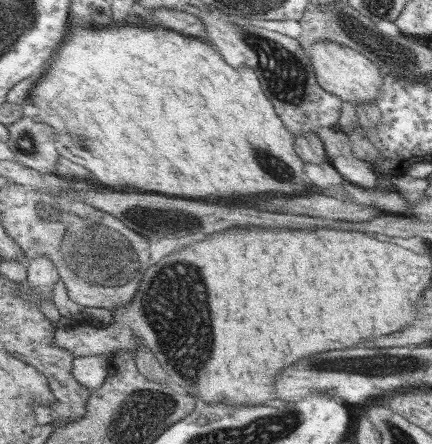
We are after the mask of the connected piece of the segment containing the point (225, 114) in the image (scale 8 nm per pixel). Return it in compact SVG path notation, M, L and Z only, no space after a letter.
M135 16L125 22L113 20L105 26L83 26L73 20L63 42L55 58L51 58L49 70L35 84L29 104L39 108L35 120L53 126L57 132L53 140L57 142L59 154L65 152L63 134L75 138L77 146L71 152L71 160L89 168L99 184L111 188L141 188L187 200L311 192L311 182L303 174L303 160L295 150L295 136L279 118L275 104L271 104L263 88L261 76L253 68L233 68L209 42L163 28L155 22L137 24Z

